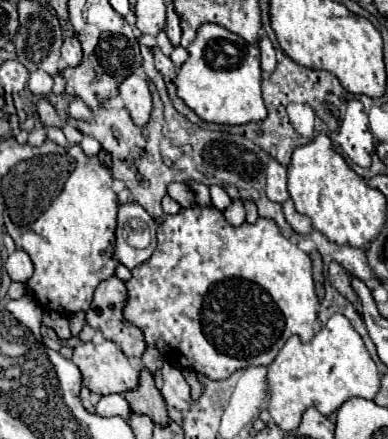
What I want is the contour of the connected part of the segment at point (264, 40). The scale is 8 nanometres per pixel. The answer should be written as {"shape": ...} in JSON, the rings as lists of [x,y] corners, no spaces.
{"shape":[[[267,36],[259,38],[259,50],[261,50],[261,70],[263,72],[273,72],[275,66],[277,66],[277,58],[275,58],[273,44]]]}

